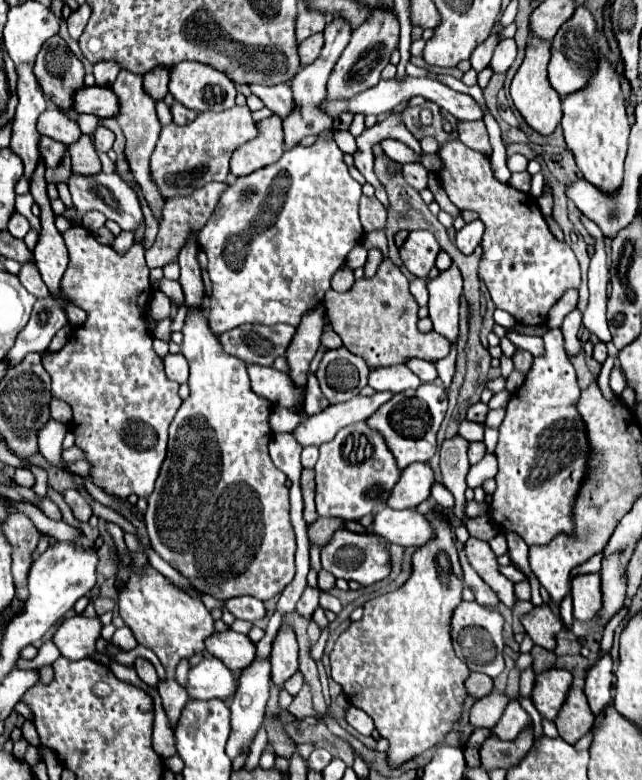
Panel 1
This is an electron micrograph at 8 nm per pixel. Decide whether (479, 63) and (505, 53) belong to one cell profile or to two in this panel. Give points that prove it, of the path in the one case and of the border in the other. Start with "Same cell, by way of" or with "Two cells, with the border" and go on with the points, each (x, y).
Two cells, with the border (489, 66), (494, 50), (497, 48), (497, 45), (499, 44), (500, 40)

